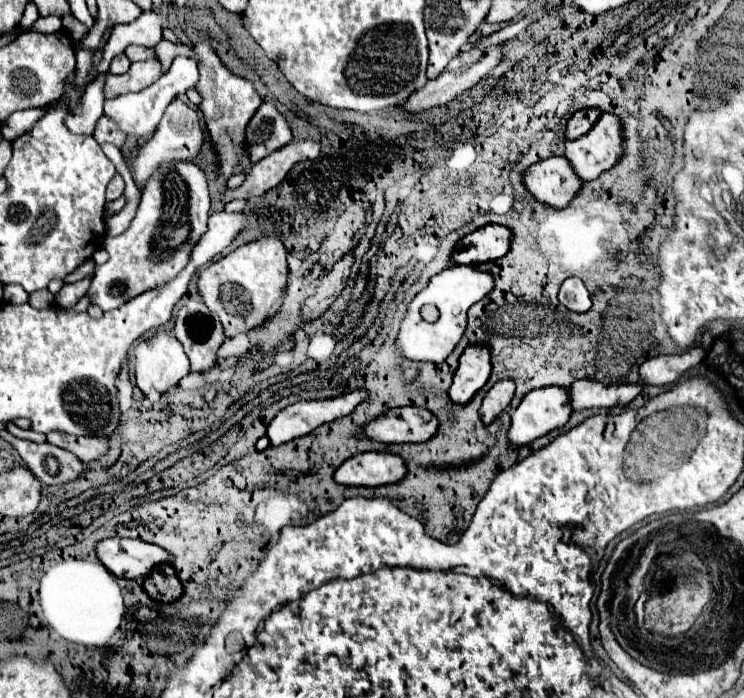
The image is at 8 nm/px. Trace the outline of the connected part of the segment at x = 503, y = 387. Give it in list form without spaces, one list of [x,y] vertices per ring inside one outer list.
[[[502,380],[498,382],[492,390],[488,390],[482,406],[480,406],[480,418],[482,418],[482,424],[492,424],[494,418],[510,404],[512,396],[514,396],[514,384],[512,380]]]

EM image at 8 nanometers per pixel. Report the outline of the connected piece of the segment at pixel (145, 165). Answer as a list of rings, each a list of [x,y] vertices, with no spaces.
[[[176,98],[164,112],[154,136],[138,148],[136,156],[132,158],[132,178],[136,182],[138,188],[144,188],[146,182],[152,178],[152,174],[156,174],[160,170],[162,164],[166,162],[184,162],[184,160],[192,160],[200,146],[202,146],[202,128],[200,128],[200,120],[198,120],[198,114],[194,108],[190,108],[184,100]]]

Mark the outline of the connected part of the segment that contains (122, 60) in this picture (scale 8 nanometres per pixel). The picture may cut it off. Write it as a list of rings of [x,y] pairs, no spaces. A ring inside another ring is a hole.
[[[118,54],[112,62],[110,62],[110,72],[112,74],[124,74],[124,72],[128,72],[130,70],[130,60],[128,60],[128,56],[126,54]]]

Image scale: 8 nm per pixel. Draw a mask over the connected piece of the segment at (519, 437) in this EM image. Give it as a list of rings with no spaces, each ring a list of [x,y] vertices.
[[[568,388],[532,390],[512,412],[508,442],[512,446],[530,444],[550,430],[562,428],[568,422],[570,414],[572,406],[568,402]]]

